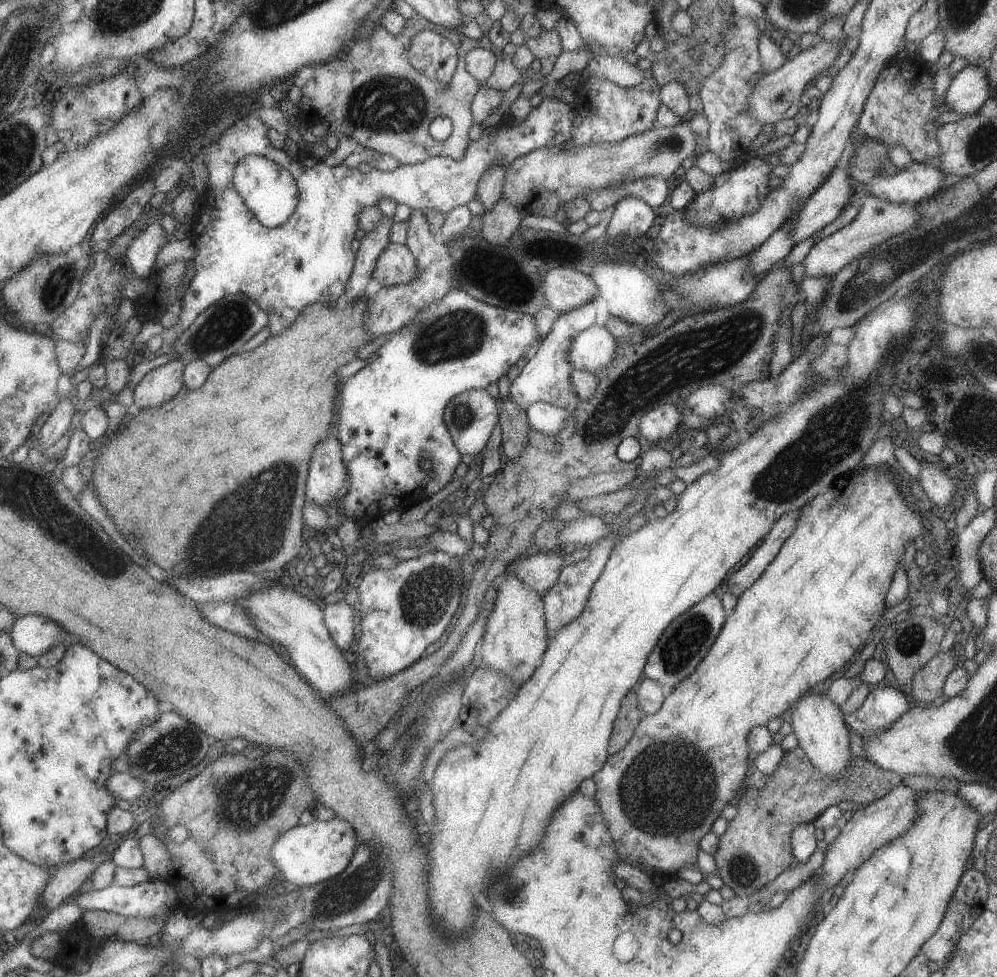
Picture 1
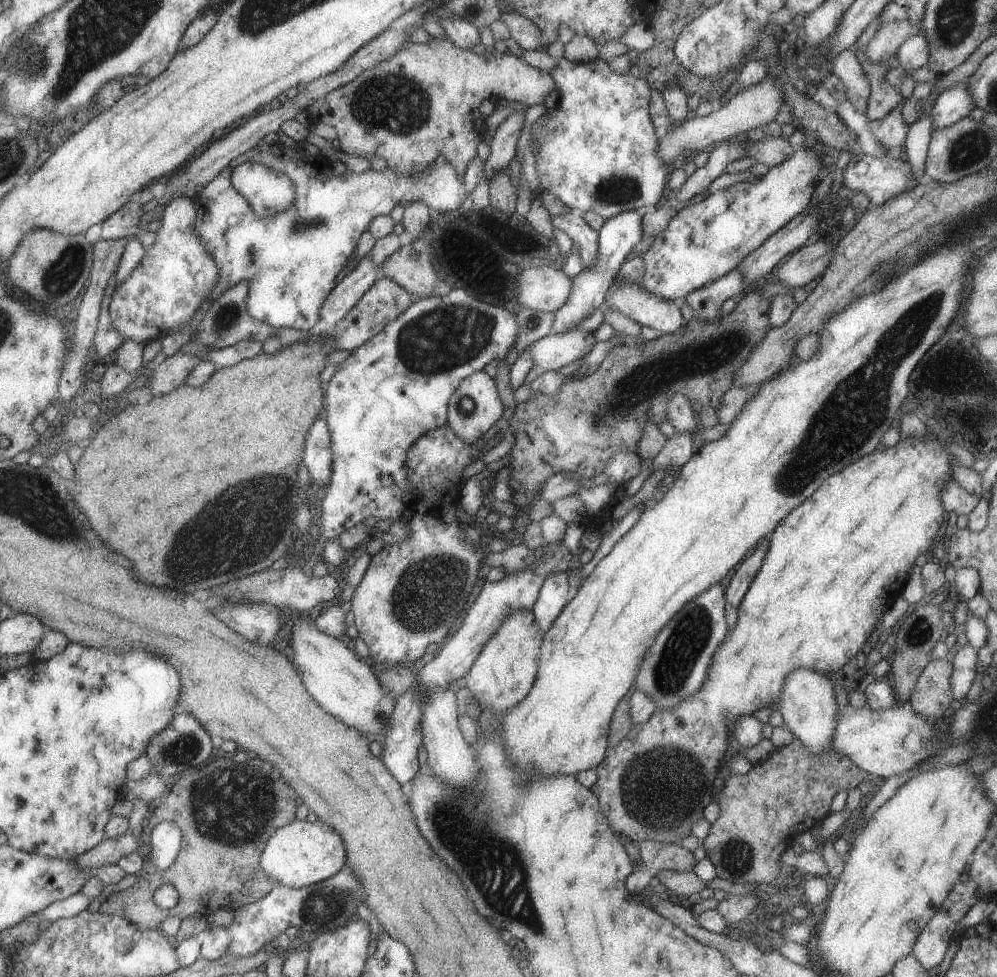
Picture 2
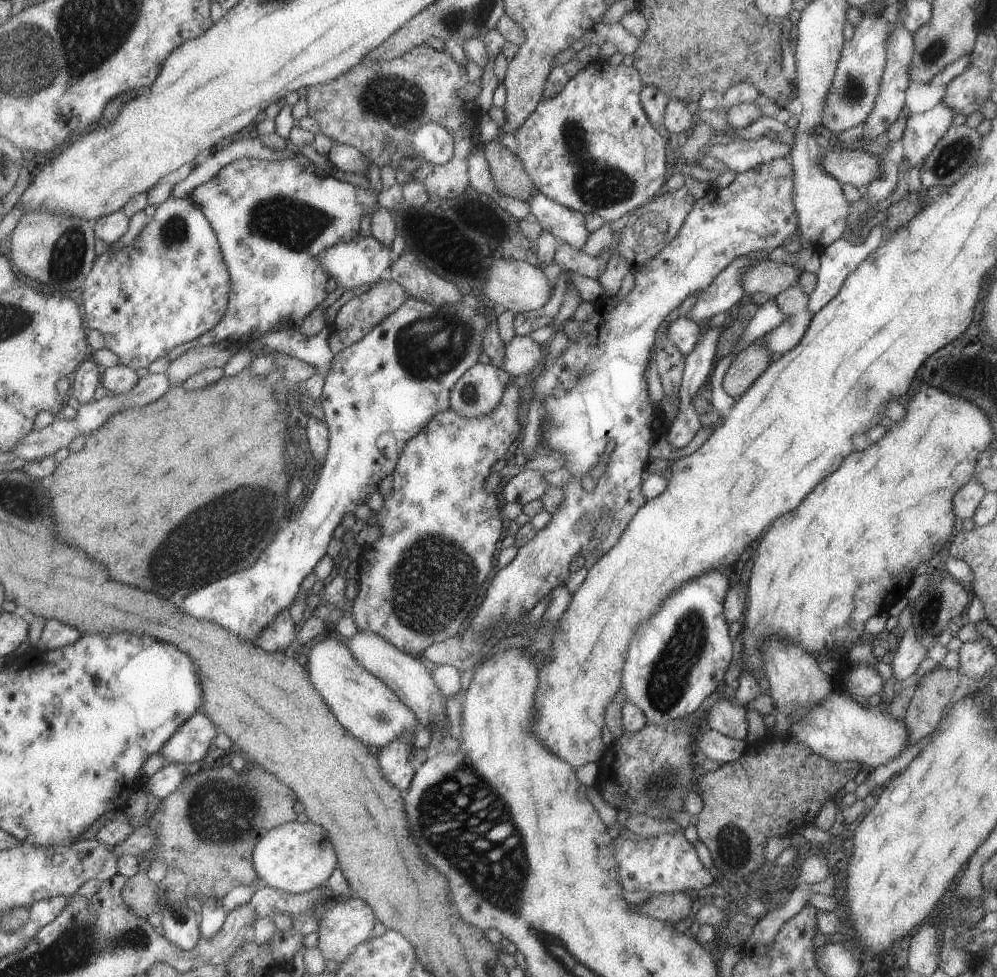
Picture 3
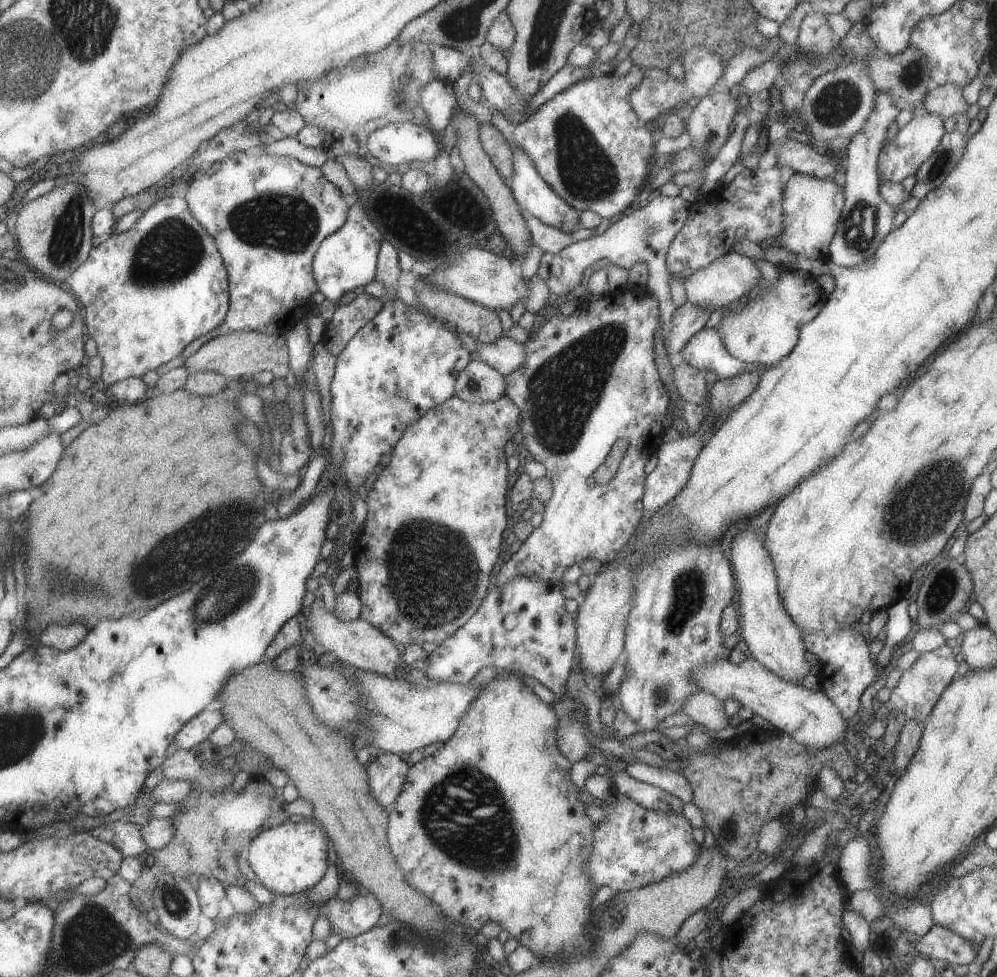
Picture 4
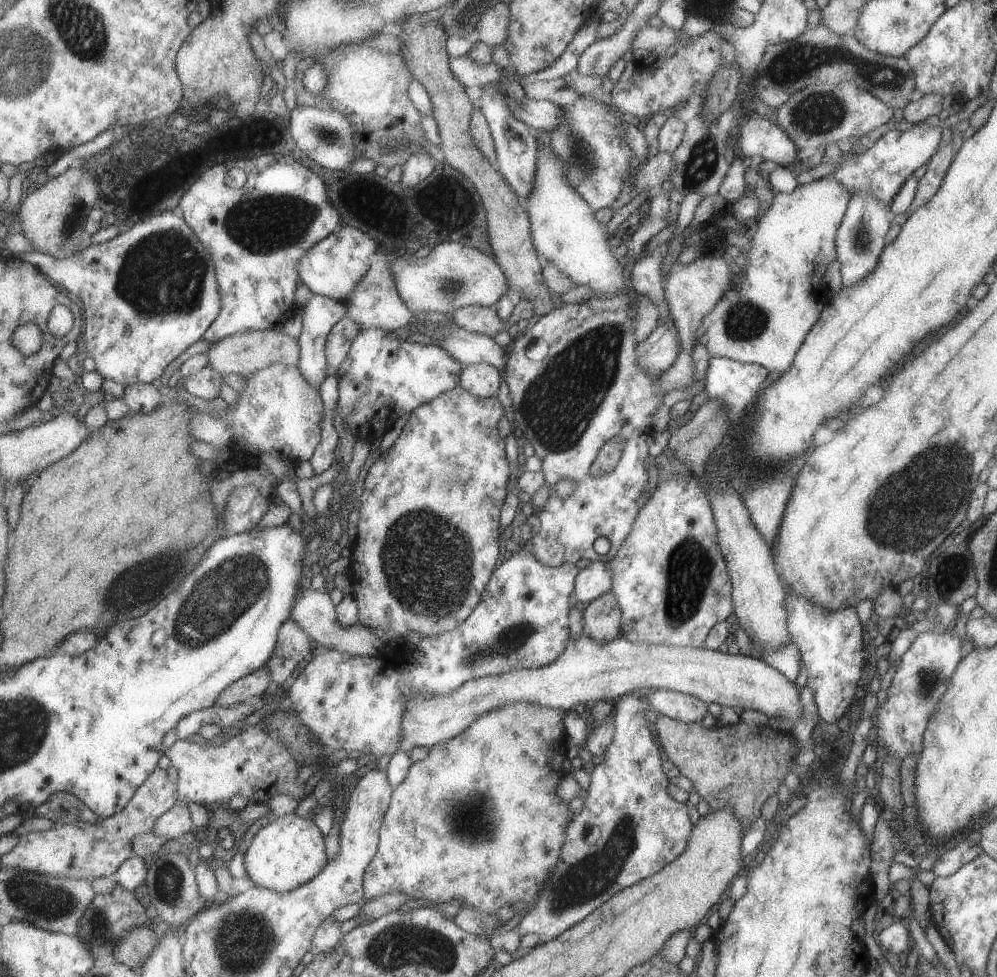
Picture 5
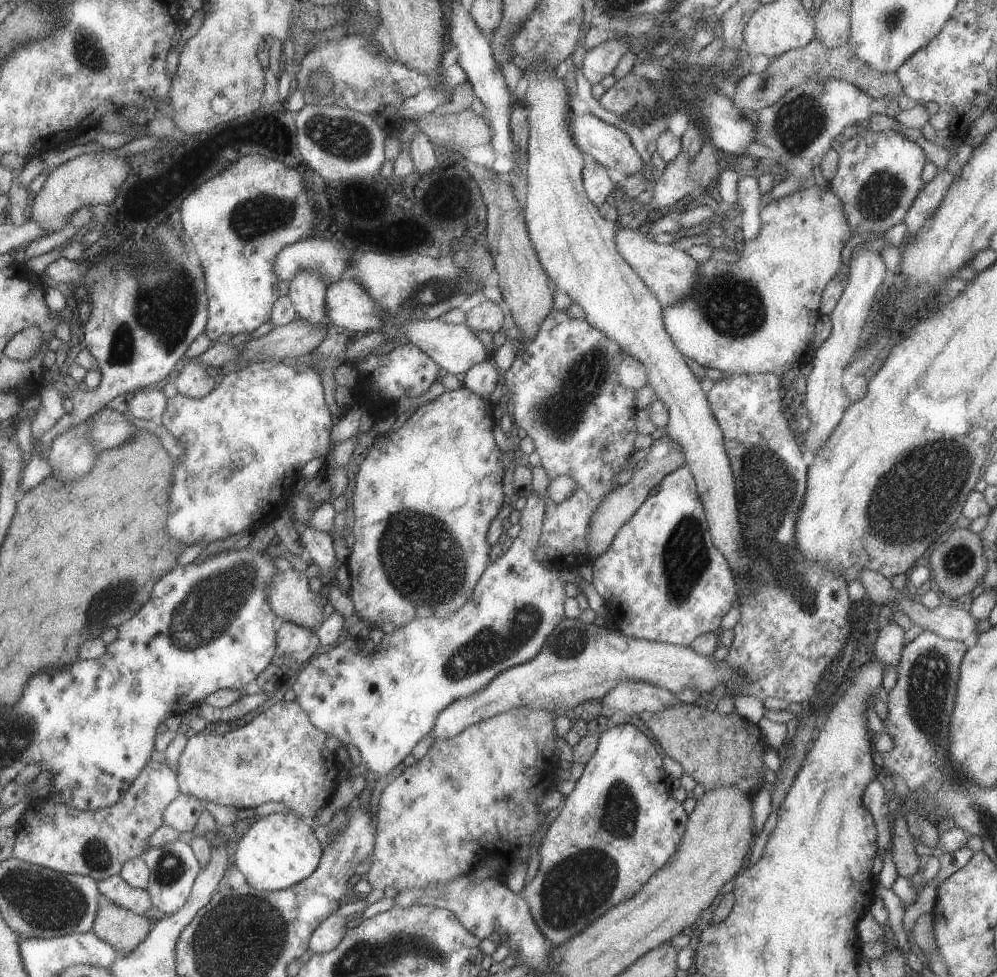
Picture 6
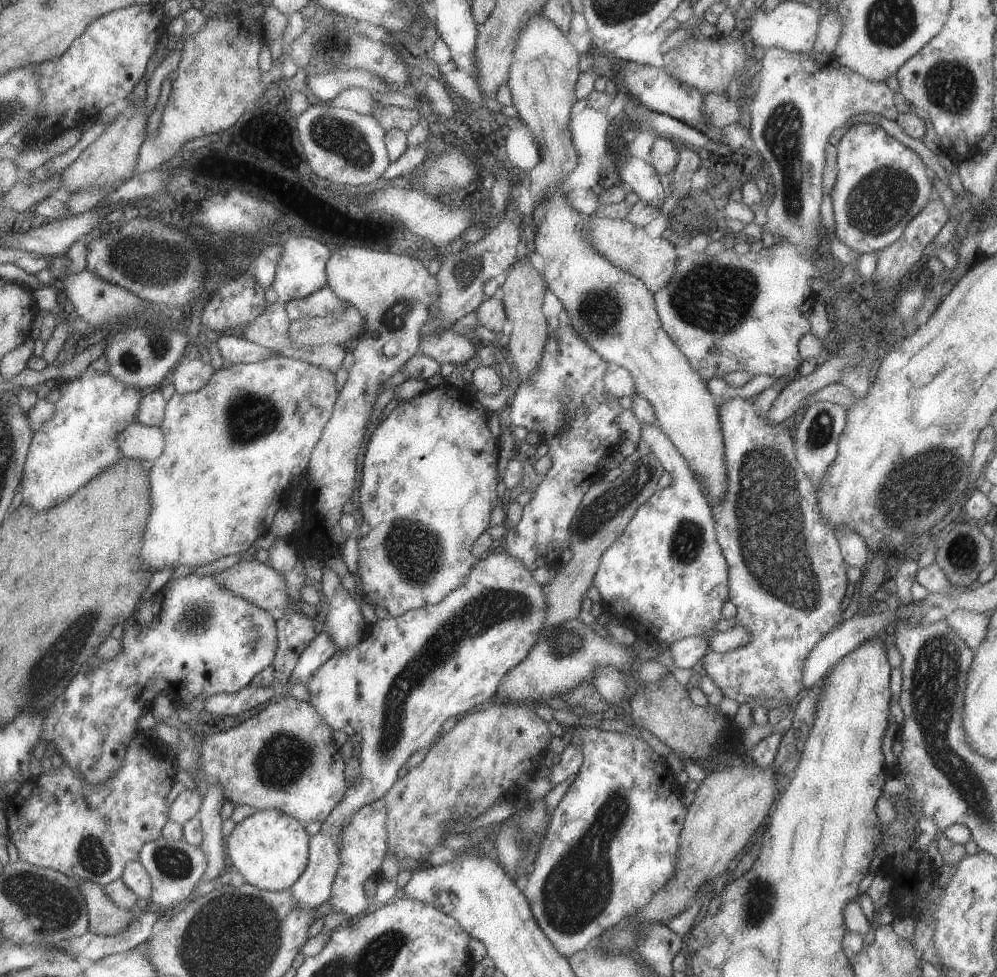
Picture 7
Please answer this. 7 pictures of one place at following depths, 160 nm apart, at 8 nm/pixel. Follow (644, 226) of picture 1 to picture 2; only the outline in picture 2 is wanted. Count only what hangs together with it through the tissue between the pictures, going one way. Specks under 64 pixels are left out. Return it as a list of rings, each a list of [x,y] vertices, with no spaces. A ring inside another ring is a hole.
[[[637,211],[623,212],[623,214],[617,214],[617,216],[604,220],[598,231],[595,264],[583,269],[574,277],[575,288],[569,292],[569,298],[565,300],[565,304],[554,313],[555,320],[550,329],[551,334],[567,333],[568,329],[573,329],[583,318],[587,318],[593,310],[604,304],[607,288],[616,278],[625,257],[642,245],[641,234],[641,216],[637,214]]]

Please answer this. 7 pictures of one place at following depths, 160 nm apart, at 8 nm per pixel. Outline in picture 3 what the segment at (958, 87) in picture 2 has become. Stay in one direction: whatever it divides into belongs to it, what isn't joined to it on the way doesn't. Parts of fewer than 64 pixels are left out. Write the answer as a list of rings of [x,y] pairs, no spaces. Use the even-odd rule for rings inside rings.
[[[940,101],[930,110],[907,118],[900,138],[902,159],[906,161],[907,170],[923,163],[939,138],[949,129],[953,117],[951,108]]]

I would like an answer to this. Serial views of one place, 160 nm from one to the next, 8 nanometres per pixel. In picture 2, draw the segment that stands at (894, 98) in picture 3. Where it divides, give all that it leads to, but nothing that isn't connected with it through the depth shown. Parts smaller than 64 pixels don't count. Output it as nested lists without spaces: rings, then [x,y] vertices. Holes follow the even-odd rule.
[[[923,35],[909,36],[907,40],[903,40],[897,51],[895,52],[897,66],[903,72],[903,82],[900,86],[894,83],[897,94],[902,99],[908,99],[911,96],[912,90],[916,85],[916,81],[912,78],[913,74],[920,67],[927,65],[927,40]]]

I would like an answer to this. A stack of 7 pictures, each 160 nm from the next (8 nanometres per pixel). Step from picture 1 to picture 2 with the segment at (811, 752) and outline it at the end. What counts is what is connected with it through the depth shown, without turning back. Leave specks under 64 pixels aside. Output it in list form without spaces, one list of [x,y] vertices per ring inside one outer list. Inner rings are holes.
[[[793,668],[785,676],[776,701],[777,710],[783,717],[786,730],[813,754],[828,752],[831,749],[831,736],[838,707],[835,703],[833,684],[830,681],[829,675],[813,672],[809,668]]]

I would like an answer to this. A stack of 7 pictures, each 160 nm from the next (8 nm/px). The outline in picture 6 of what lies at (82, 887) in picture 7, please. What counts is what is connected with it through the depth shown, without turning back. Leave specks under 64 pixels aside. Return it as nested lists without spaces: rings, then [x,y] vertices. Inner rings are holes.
[[[102,899],[92,932],[112,946],[117,955],[126,957],[147,936],[150,923],[149,916],[136,915]]]

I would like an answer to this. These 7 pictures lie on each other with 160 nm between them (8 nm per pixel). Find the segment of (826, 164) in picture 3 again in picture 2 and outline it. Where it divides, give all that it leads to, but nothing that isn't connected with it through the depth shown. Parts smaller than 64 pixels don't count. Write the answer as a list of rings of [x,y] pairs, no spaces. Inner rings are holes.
[[[857,154],[851,156],[838,181],[855,192],[865,194],[870,205],[875,207],[901,194],[911,179],[911,168],[905,160],[888,158],[886,155],[877,158]]]

